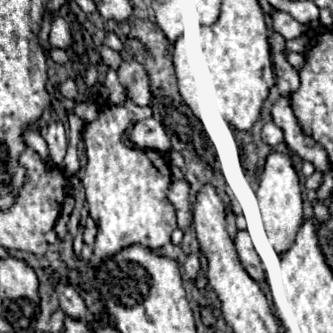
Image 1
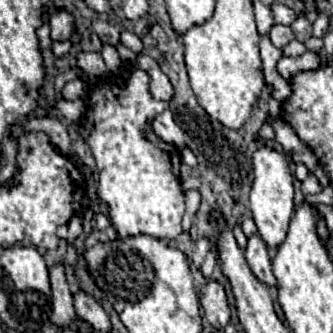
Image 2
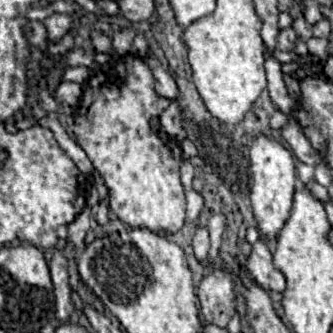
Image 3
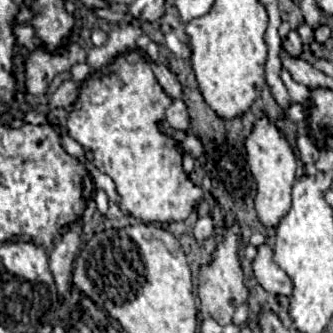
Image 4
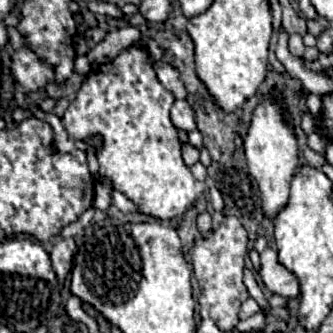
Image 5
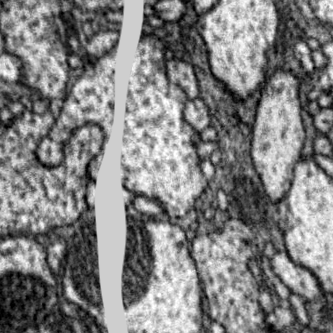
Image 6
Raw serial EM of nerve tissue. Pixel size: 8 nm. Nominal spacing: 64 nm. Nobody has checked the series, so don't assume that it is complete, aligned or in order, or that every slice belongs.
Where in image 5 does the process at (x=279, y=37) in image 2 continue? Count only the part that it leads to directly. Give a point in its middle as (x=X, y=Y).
(x=296, y=44)

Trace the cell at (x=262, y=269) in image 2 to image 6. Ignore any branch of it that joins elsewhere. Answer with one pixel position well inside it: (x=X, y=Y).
(x=303, y=282)

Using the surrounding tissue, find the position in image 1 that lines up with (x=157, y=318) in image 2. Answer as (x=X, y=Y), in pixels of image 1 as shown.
(x=148, y=322)

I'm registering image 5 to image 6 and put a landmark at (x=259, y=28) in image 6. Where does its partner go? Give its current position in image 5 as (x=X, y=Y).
(x=254, y=28)

